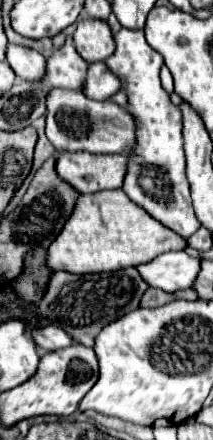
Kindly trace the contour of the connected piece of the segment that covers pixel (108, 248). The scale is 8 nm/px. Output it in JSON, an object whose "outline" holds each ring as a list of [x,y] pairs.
{"outline":[[[121,188],[101,190],[95,194],[83,194],[65,222],[65,228],[47,248],[47,266],[51,270],[63,270],[71,274],[95,274],[113,272],[127,266],[139,266],[163,252],[183,250],[185,240],[161,226],[147,212],[137,208]]]}

